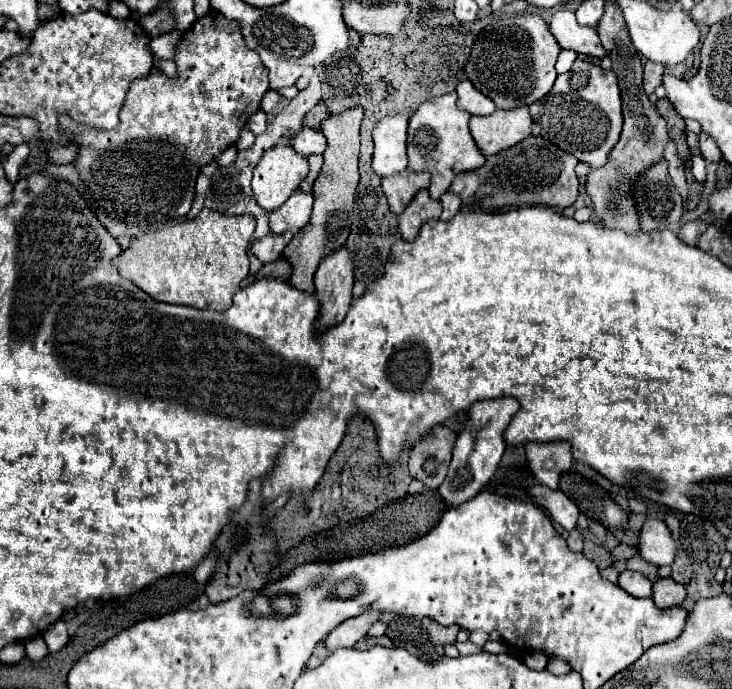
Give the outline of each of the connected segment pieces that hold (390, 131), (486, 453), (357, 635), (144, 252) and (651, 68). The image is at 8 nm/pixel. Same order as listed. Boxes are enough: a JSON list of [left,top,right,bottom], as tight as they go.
[[372,115,406,177],[440,397,520,507],[324,611,380,651],[114,209,256,311],[644,61,664,95]]

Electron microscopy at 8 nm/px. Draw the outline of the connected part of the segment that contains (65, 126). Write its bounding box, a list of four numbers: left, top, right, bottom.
[58,11,268,227]

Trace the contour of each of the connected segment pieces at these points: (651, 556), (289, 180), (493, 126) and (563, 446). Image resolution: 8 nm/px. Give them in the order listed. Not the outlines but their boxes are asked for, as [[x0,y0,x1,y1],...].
[[638,519,678,567],[252,145,308,211],[470,107,532,157],[526,441,572,489]]

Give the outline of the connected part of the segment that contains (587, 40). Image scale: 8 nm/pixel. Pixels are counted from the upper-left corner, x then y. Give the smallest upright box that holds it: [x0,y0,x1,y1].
[550,9,606,57]

